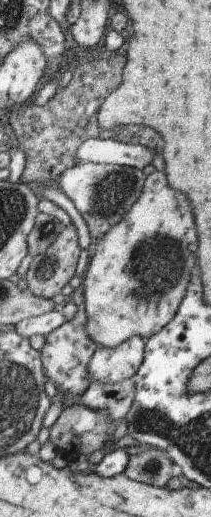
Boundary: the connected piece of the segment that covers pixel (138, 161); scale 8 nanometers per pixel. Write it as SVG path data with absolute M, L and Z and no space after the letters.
M92 138L86 140L76 152L76 168L84 164L110 164L110 166L130 166L146 168L154 160L156 152L144 146L118 144L110 138Z

